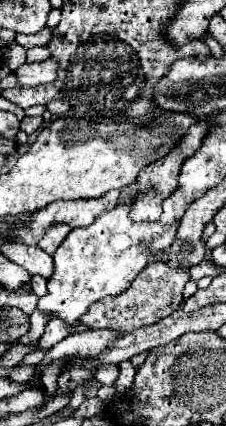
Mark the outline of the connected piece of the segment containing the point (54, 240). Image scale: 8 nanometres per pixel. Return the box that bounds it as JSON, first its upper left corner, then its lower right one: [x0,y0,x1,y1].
[39,225,71,255]

